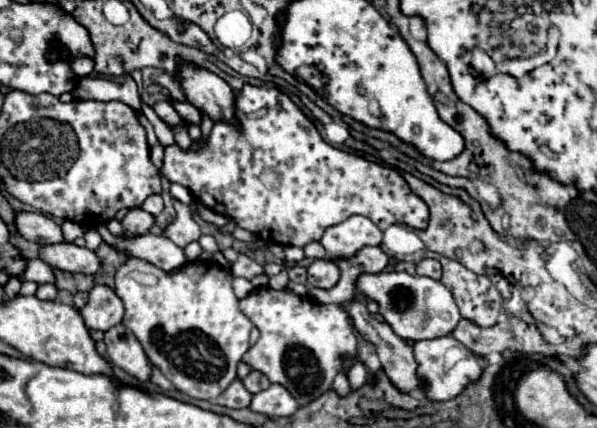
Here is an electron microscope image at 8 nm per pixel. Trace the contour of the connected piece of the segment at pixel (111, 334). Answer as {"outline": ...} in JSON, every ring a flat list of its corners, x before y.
{"outline":[[115,325,113,329,109,329,105,333,105,345,107,345,107,359,113,365,121,367,139,381,149,381,151,377,149,359,137,337,125,325]]}

